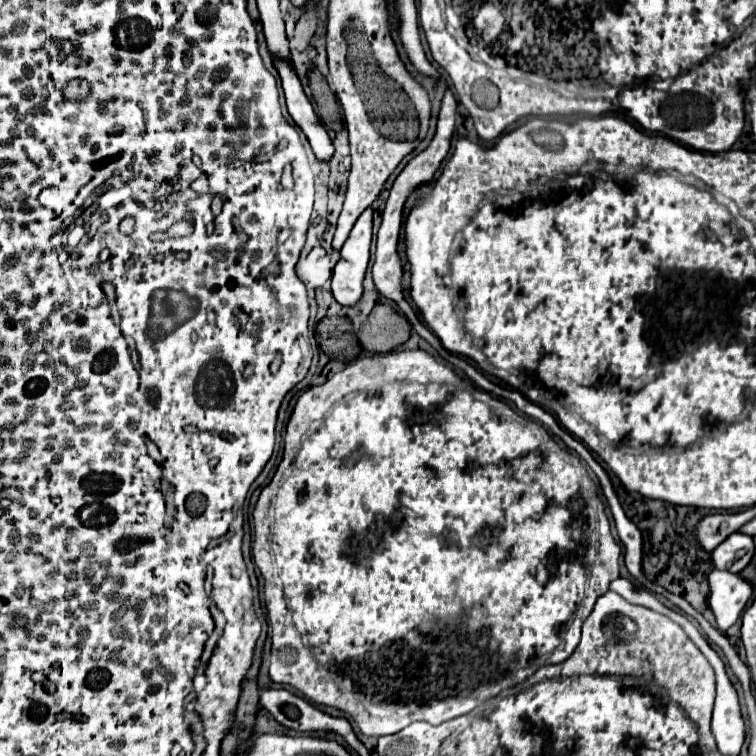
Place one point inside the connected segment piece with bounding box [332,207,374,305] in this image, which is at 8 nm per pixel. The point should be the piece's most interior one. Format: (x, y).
(347, 282)

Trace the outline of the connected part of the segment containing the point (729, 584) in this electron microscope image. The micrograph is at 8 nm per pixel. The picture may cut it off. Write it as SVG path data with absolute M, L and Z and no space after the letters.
M712 571L708 575L708 587L708 605L716 617L716 625L720 631L726 631L738 621L746 601L752 595L752 585L746 583L740 575L728 571Z

